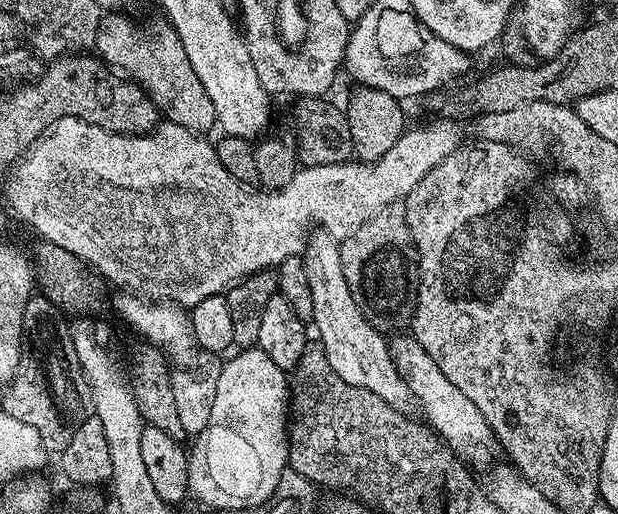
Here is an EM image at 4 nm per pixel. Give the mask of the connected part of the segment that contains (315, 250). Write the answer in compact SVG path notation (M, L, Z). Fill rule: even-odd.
M325 232L311 233L304 251L304 261L308 272L308 288L312 288L312 326L318 329L316 338L326 349L332 372L336 372L336 376L340 376L340 380L349 386L367 390L394 410L405 411L405 406L412 402L410 389L398 374L387 339L363 316L356 300L352 300L352 292L348 292L339 243Z

